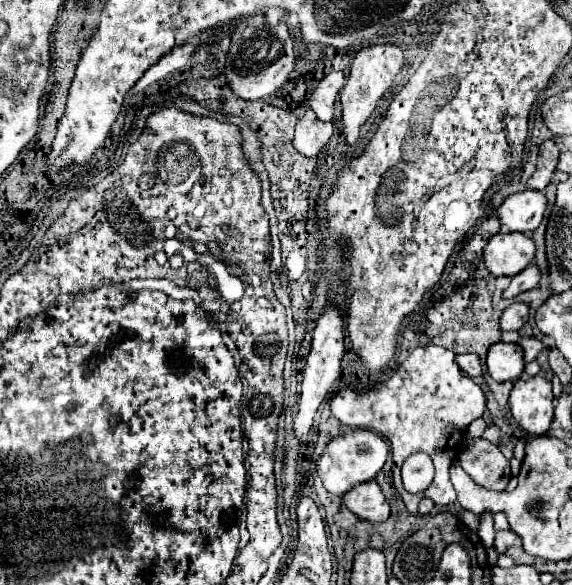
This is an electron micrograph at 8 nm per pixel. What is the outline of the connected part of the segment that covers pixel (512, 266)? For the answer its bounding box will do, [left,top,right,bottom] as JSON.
[483,232,535,276]

